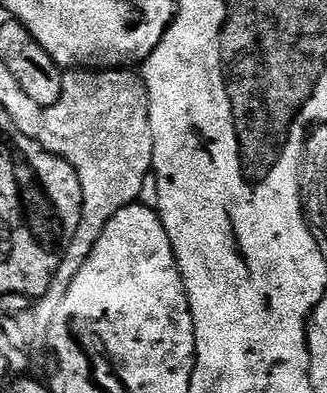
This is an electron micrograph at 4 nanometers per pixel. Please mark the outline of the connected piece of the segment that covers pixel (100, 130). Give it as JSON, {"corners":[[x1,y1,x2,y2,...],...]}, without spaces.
{"corners":[[74,68,65,75,66,84,62,89,62,99,55,106,45,107,46,133,44,145,53,154,71,162,78,173,82,185,82,222,73,231,64,251,62,266,54,275,50,294,65,295,70,281,76,276,86,258,97,244,102,229,116,212,125,206,135,205,146,186,146,177,151,177,154,168,154,132,152,121,152,99,145,81,133,69,121,70,84,70]]}

